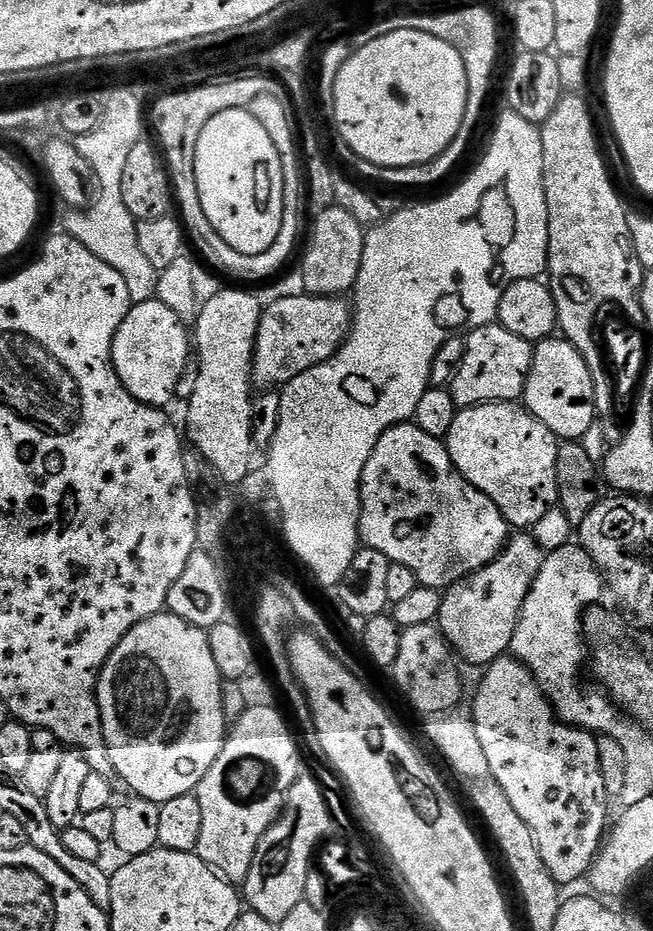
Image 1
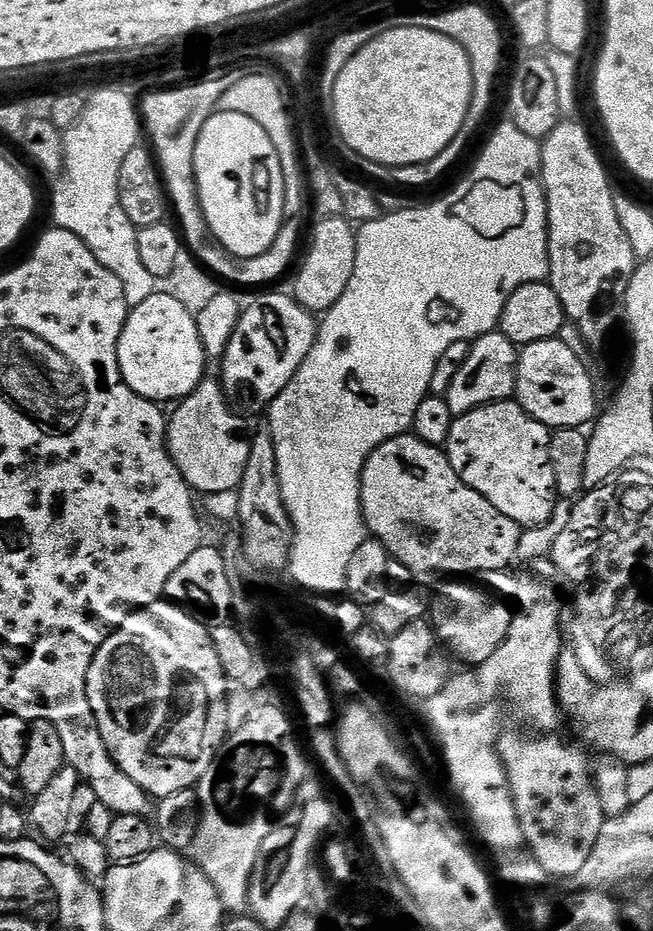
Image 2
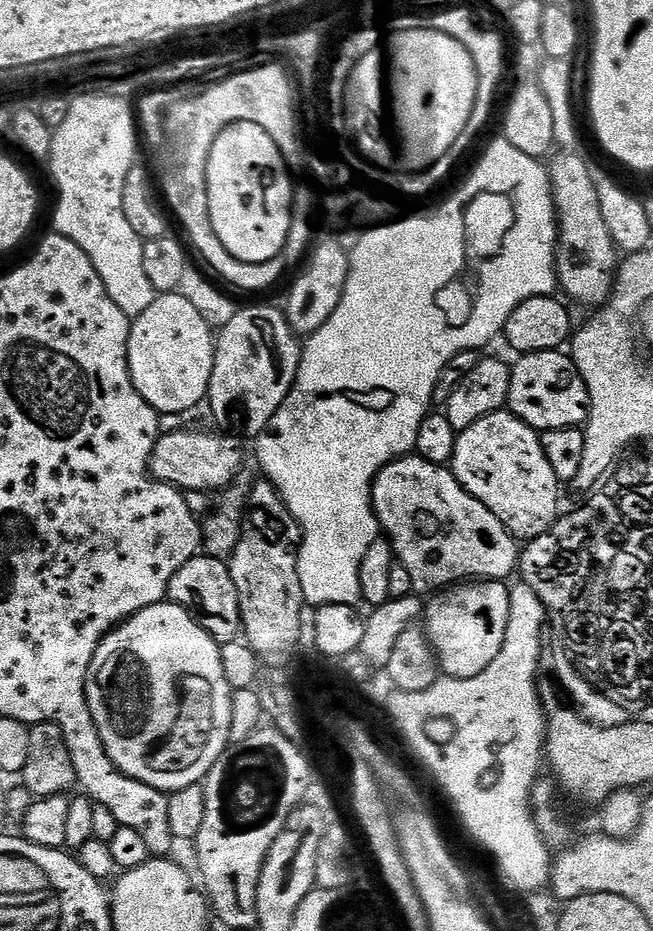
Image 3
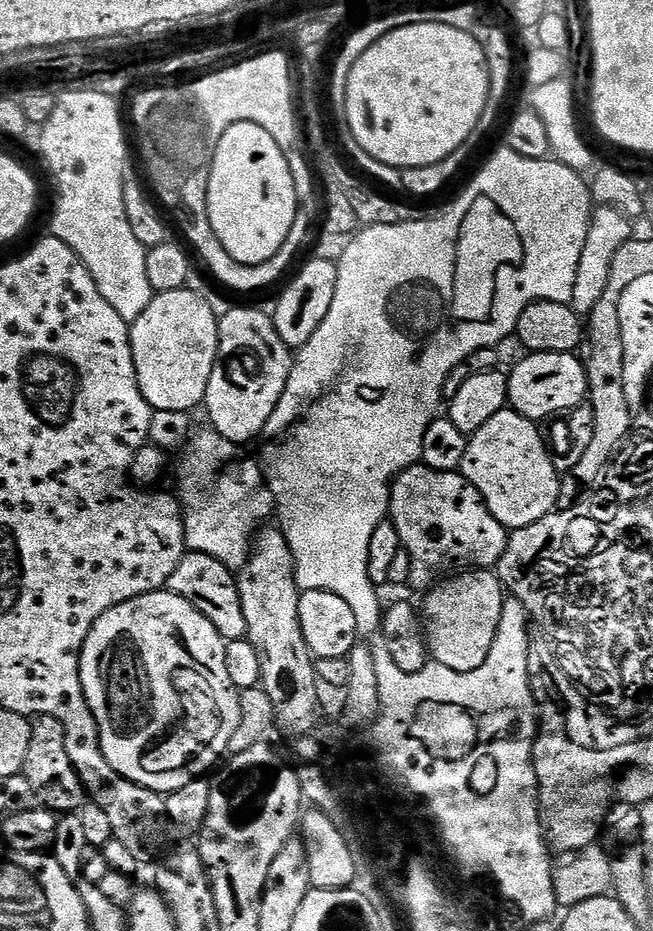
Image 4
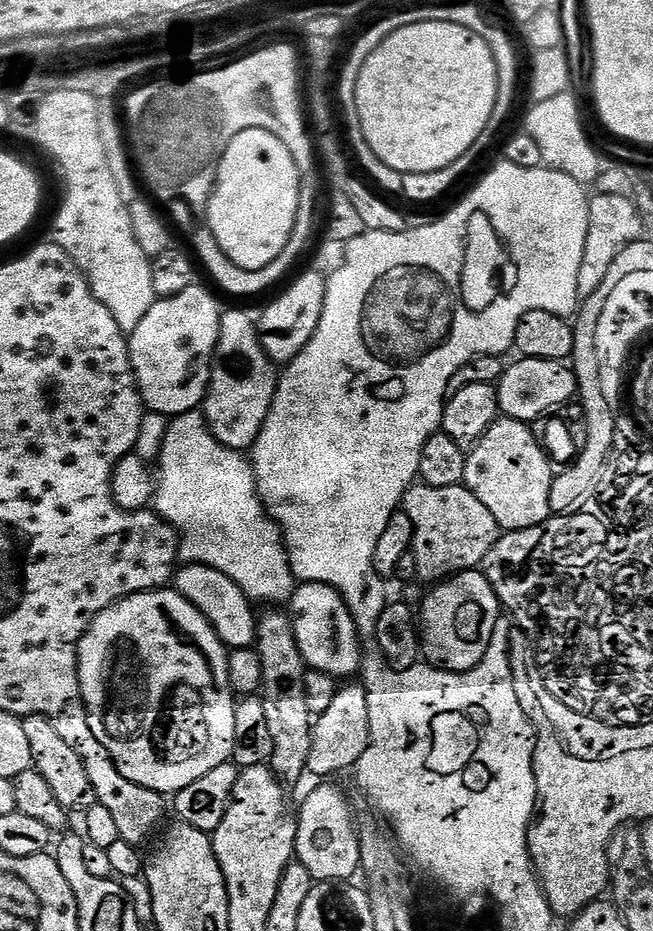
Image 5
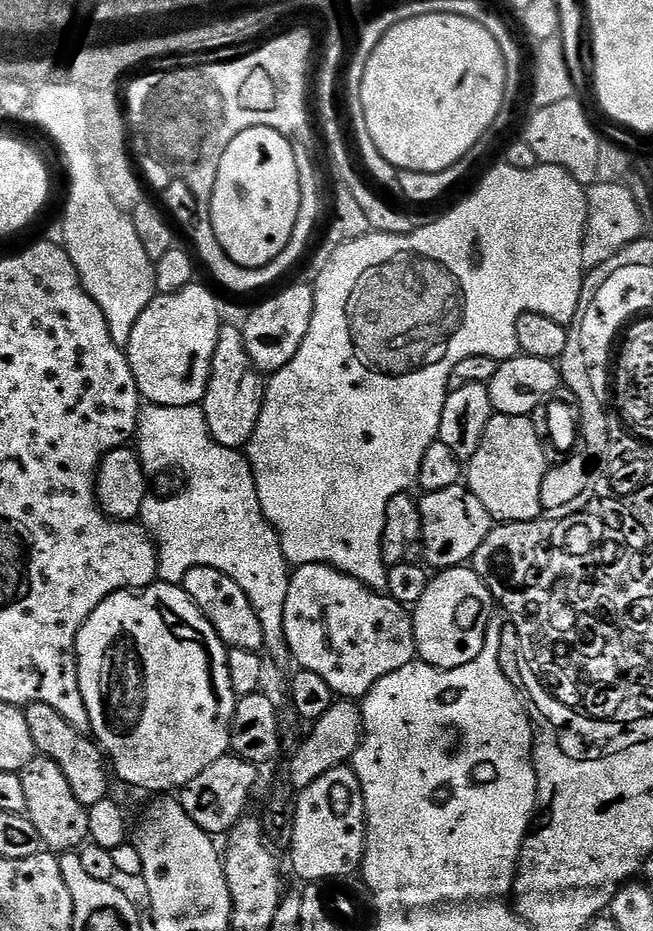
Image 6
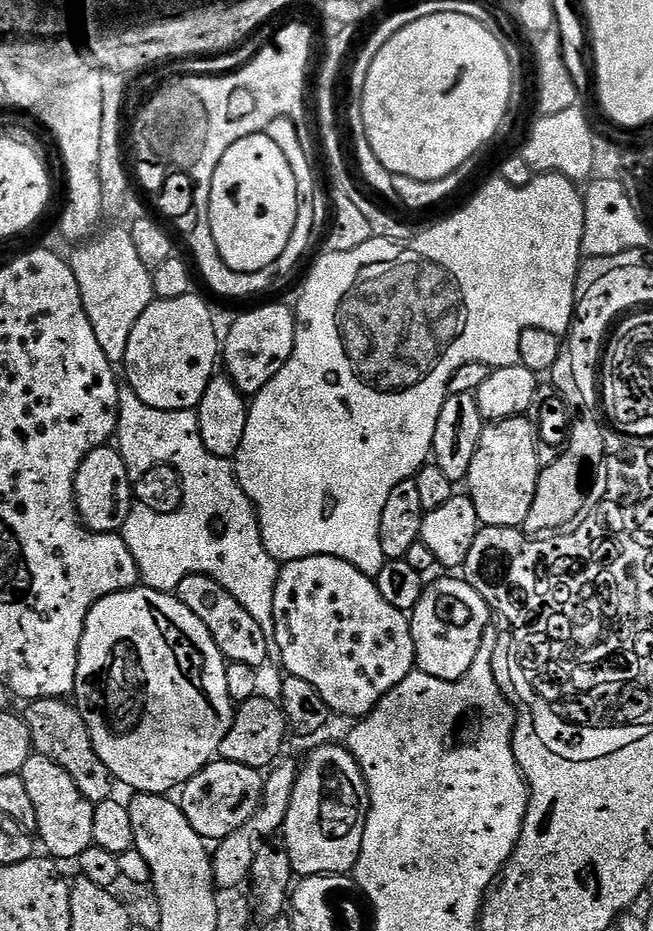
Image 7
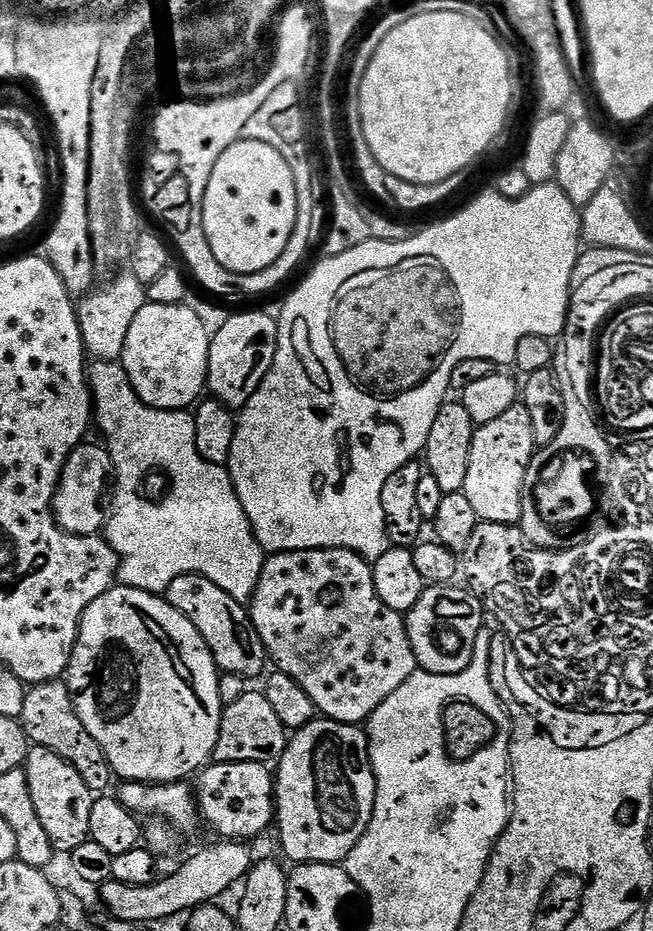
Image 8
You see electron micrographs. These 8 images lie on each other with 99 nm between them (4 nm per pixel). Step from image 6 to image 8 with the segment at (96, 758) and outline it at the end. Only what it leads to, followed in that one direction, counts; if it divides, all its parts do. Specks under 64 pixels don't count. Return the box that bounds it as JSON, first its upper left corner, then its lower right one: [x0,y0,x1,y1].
[18,679,114,794]

